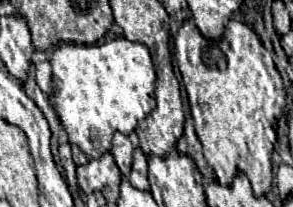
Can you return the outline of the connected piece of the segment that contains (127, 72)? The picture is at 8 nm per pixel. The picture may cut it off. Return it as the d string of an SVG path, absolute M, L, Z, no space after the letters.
M124 37L102 45L66 43L54 51L50 63L54 109L68 133L68 141L78 145L88 159L108 153L116 131L130 135L156 107L156 71L146 45L132 43Z

